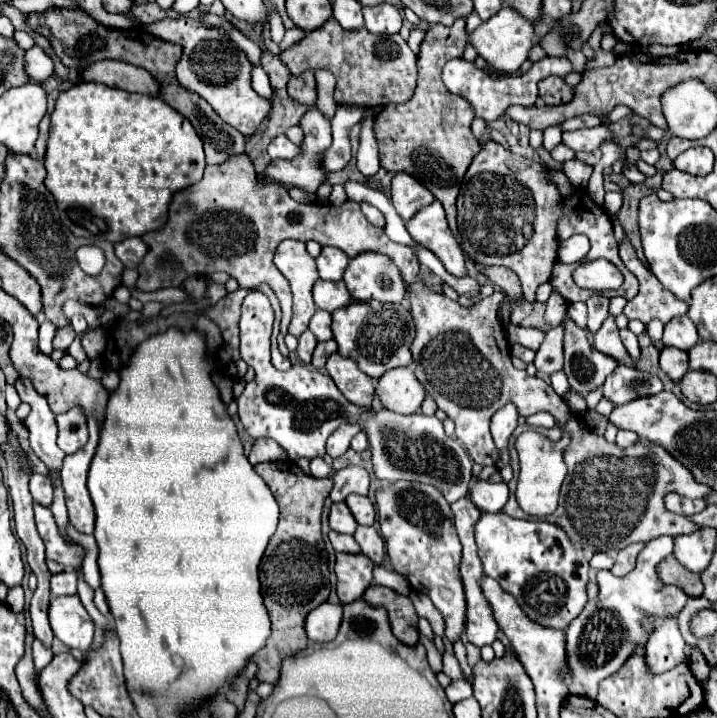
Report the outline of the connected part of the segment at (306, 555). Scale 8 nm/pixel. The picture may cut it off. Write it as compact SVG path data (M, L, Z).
M291 460L263 462L255 466L255 472L265 480L271 488L279 508L281 518L277 532L269 540L265 556L259 566L261 576L261 594L271 616L273 634L267 640L265 648L253 656L259 672L257 678L261 682L275 684L279 680L279 668L285 658L295 656L307 646L305 634L305 616L323 604L329 596L329 568L327 568L327 552L321 536L321 512L325 498L329 496L333 482L319 480L305 474Z

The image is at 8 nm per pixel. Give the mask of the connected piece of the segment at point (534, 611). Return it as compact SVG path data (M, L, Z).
M481 510L479 520L475 522L475 542L479 550L479 558L483 562L483 570L487 576L499 582L499 586L515 596L519 602L521 610L537 624L547 626L547 628L557 628L565 630L571 620L575 620L585 604L587 604L587 570L589 562L583 556L581 548L575 548L565 532L557 528L551 522L539 522L539 520L519 520L511 518L505 512L485 512Z

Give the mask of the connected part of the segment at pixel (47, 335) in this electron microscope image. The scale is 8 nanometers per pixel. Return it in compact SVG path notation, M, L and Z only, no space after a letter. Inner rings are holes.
M41 320L41 326L39 326L39 350L43 354L51 354L53 352L53 336L57 332L57 326L51 324L49 320Z

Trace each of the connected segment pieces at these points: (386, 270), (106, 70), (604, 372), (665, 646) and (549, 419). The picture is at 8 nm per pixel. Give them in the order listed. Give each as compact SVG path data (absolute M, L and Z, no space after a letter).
M363 252L349 260L343 280L349 294L357 302L401 302L405 296L405 284L399 270L383 254Z
M101 60L91 64L81 72L81 78L85 82L99 82L105 86L115 86L127 92L141 92L147 96L157 96L159 92L159 84L149 72L133 64L115 60Z
M573 320L565 322L565 366L563 372L571 390L587 396L587 392L603 386L605 378L619 366L607 354L593 350L583 328Z
M669 616L651 634L651 644L647 646L647 666L659 674L683 662L685 658L685 642L681 638L677 618Z
M539 412L526 418L526 423L534 427L551 429L555 425L555 420L548 412Z

